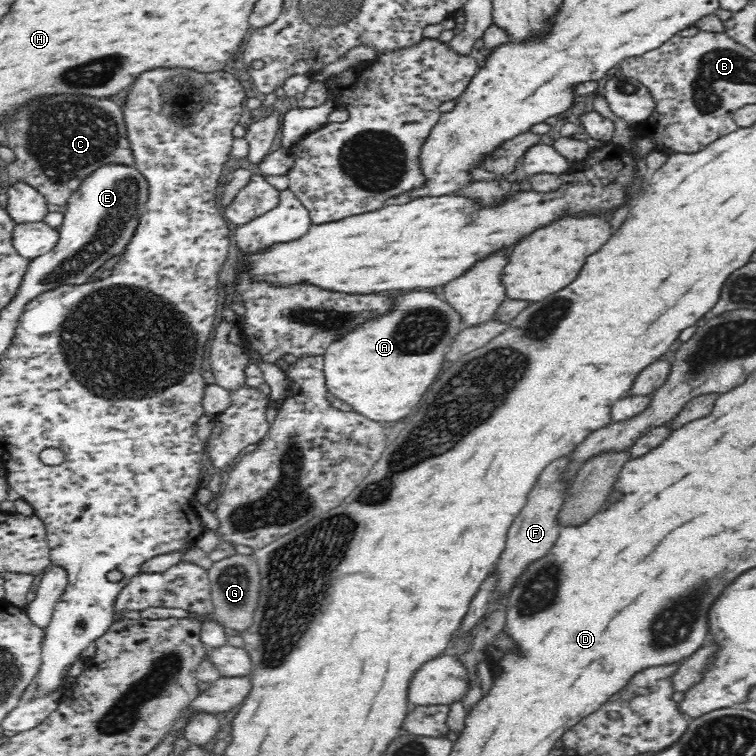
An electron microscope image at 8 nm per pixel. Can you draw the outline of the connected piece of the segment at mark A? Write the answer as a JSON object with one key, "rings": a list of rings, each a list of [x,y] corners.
{"rings":[[[412,292],[400,296],[400,312],[392,316],[384,316],[384,320],[376,320],[376,324],[368,324],[368,328],[360,328],[360,332],[352,332],[348,340],[340,340],[340,344],[328,346],[323,354],[325,387],[352,410],[368,420],[388,424],[406,418],[422,400],[422,394],[438,376],[440,364],[445,360],[446,348],[456,336],[462,336],[466,330],[460,316],[453,308],[437,295],[428,292]]]}

